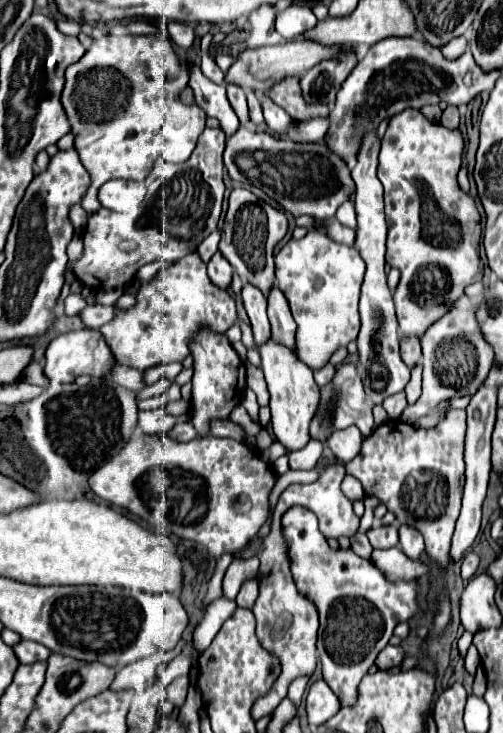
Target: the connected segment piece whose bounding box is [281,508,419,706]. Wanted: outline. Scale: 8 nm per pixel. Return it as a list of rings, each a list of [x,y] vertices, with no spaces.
[[[289,508],[283,514],[283,538],[287,540],[287,558],[291,564],[293,580],[303,596],[307,596],[317,612],[319,612],[319,638],[317,638],[317,652],[323,666],[323,680],[331,686],[331,690],[339,696],[341,706],[355,704],[357,686],[361,678],[367,674],[371,664],[375,662],[377,654],[389,644],[393,630],[399,622],[407,622],[419,612],[419,582],[417,580],[387,580],[383,572],[371,562],[355,556],[351,548],[331,548],[325,536],[317,528],[315,514],[307,508]]]

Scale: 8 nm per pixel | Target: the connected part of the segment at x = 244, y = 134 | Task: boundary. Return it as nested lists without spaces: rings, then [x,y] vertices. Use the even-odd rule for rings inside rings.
[[[241,126],[231,138],[227,138],[223,162],[231,180],[263,190],[295,218],[307,214],[315,216],[315,220],[327,220],[335,216],[337,208],[355,192],[347,162],[339,160],[335,152],[331,154],[325,142],[293,142],[285,136],[275,138],[267,132],[255,132]]]

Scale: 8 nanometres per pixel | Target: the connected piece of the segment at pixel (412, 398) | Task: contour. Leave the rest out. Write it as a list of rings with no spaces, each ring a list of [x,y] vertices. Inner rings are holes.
[[[415,366],[411,370],[411,380],[409,384],[405,386],[405,394],[407,394],[407,402],[409,404],[415,404],[419,400],[419,396],[422,393],[422,368],[421,366]]]

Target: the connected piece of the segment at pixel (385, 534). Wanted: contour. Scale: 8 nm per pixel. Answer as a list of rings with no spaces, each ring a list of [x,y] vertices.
[[[395,524],[373,526],[365,534],[367,534],[367,538],[369,538],[373,548],[393,548],[393,546],[399,544],[399,536],[397,536],[397,526]]]

